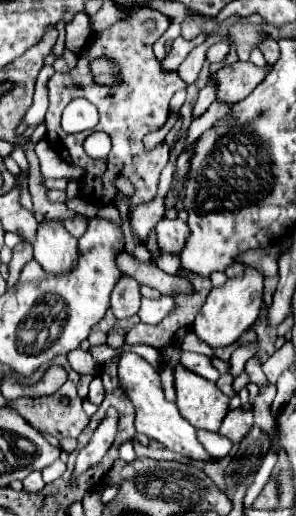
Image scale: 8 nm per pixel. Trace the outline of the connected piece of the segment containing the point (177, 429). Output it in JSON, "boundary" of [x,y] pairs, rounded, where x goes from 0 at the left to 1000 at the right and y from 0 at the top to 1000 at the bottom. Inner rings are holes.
{"boundary":[[[412,682],[405,702],[399,702],[399,740],[419,752],[419,760],[432,764],[432,775],[459,791],[459,814],[453,814],[459,837],[547,857],[568,872],[588,872],[615,884],[662,888],[662,891],[709,891],[709,880],[682,868],[682,860],[662,849],[655,826],[601,798],[595,783],[581,783],[554,771],[554,760],[541,748],[541,729],[486,694],[473,694],[453,682]]]}

